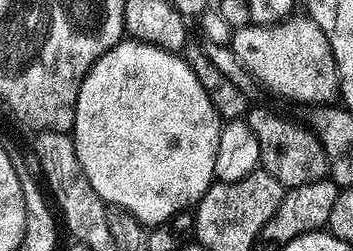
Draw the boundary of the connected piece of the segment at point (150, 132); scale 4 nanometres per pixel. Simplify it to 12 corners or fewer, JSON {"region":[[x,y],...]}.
{"region":[[188,61],[94,62],[71,138],[145,226],[199,204],[222,121]]}

